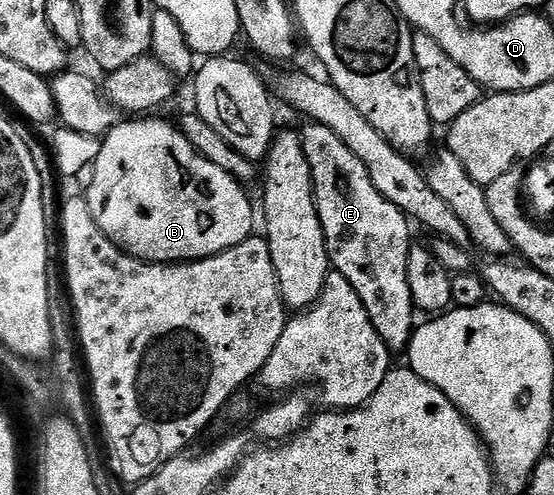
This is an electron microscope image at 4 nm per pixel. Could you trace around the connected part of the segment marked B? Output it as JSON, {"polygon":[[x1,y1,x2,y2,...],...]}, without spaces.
{"polygon":[[155,118,120,122,102,136,93,185,85,192,93,221,122,251,144,263,207,259,252,238,255,211,244,184,205,161,176,124]]}

